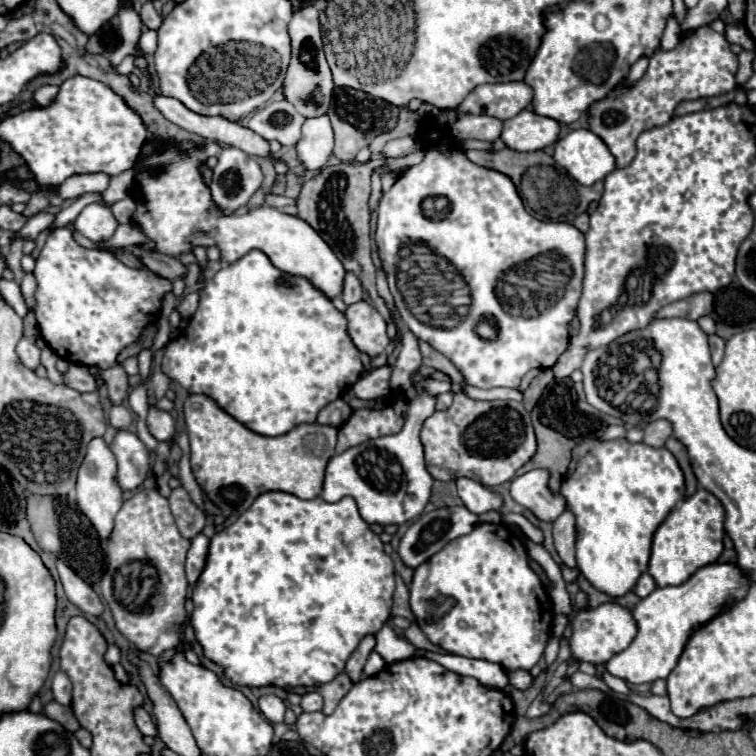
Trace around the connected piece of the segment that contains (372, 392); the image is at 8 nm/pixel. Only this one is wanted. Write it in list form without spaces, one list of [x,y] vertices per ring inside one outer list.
[[[382,365],[382,367],[376,367],[376,369],[368,371],[360,381],[356,381],[356,385],[354,385],[354,395],[364,401],[384,397],[384,395],[390,391],[388,379],[390,379],[392,371],[394,371],[392,365]]]

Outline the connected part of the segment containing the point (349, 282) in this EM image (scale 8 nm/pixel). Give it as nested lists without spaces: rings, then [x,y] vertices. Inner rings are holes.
[[[346,273],[344,277],[344,287],[342,287],[342,301],[346,305],[354,305],[362,301],[362,285],[354,273]]]

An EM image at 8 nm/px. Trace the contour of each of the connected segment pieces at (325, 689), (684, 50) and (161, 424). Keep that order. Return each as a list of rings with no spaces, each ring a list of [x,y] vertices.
[[[340,673],[336,679],[332,679],[330,683],[326,683],[326,685],[322,685],[318,691],[320,691],[320,695],[324,697],[324,709],[322,709],[322,713],[324,715],[332,715],[334,713],[334,709],[336,709],[336,705],[342,701],[342,697],[350,691],[350,687],[352,687],[352,681],[348,679],[348,675],[344,675],[344,673]]]
[[[700,27],[680,37],[680,43],[672,51],[658,49],[644,77],[634,89],[618,87],[606,99],[590,107],[590,129],[596,133],[616,159],[616,167],[622,169],[632,163],[636,155],[636,139],[640,133],[666,125],[674,115],[674,107],[686,99],[714,97],[734,89],[734,77],[738,71],[738,59],[730,51],[730,43],[710,27]]]
[[[156,407],[148,409],[146,425],[148,425],[148,431],[154,435],[154,439],[158,439],[158,441],[168,441],[176,433],[172,415],[166,413],[166,411],[162,411],[162,409],[156,409]]]

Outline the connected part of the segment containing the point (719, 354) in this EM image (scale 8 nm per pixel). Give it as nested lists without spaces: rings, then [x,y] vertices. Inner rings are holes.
[[[710,335],[708,337],[708,341],[710,341],[710,351],[712,351],[712,363],[718,367],[720,365],[720,361],[722,361],[722,357],[724,357],[724,347],[726,347],[726,341],[720,337],[720,335]]]

